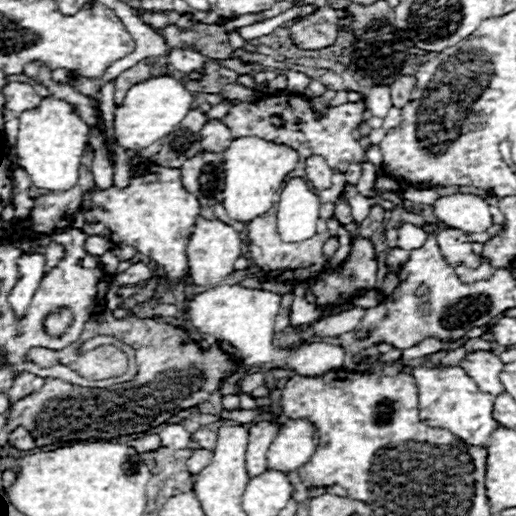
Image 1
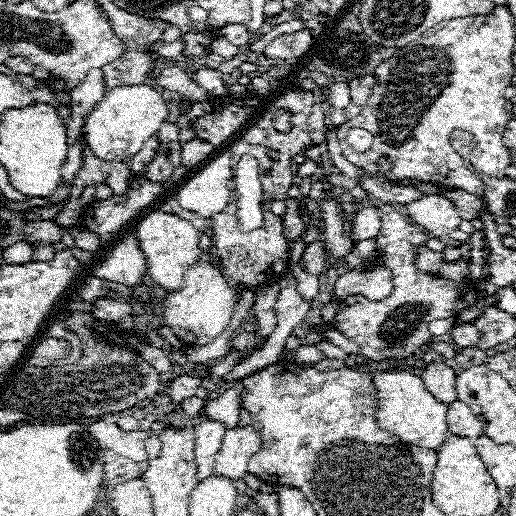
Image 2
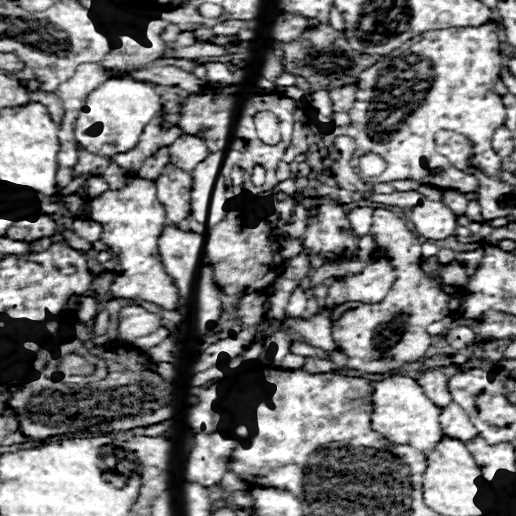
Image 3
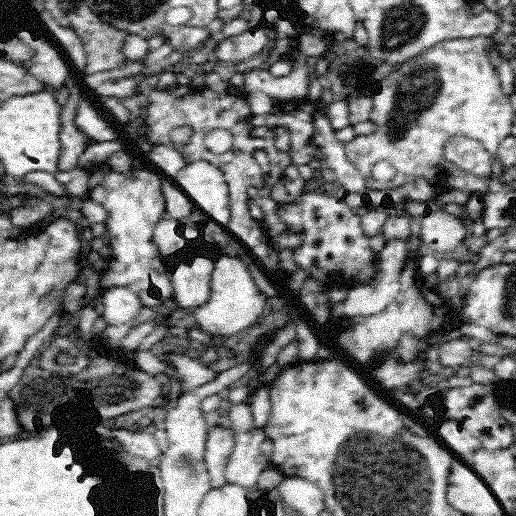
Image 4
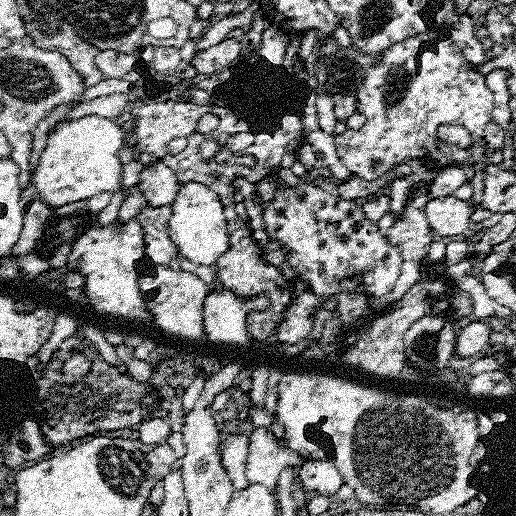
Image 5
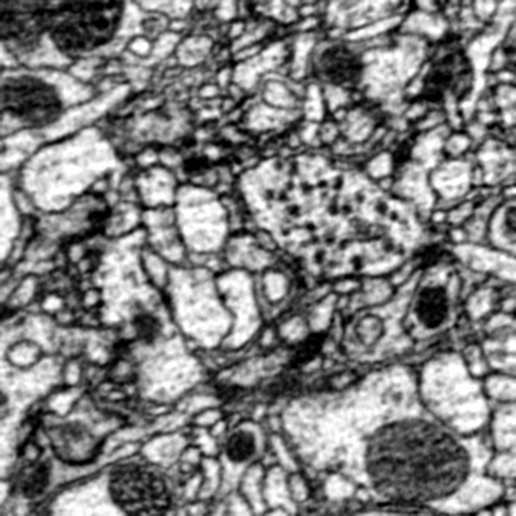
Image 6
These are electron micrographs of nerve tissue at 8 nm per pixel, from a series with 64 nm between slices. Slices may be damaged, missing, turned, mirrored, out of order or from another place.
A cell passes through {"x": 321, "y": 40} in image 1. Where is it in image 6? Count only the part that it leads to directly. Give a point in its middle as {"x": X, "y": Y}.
{"x": 193, "y": 51}

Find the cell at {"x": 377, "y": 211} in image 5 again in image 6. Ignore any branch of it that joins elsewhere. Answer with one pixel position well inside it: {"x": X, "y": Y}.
{"x": 383, "y": 165}

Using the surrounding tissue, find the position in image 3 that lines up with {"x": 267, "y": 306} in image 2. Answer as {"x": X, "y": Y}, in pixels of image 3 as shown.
{"x": 252, "y": 311}

